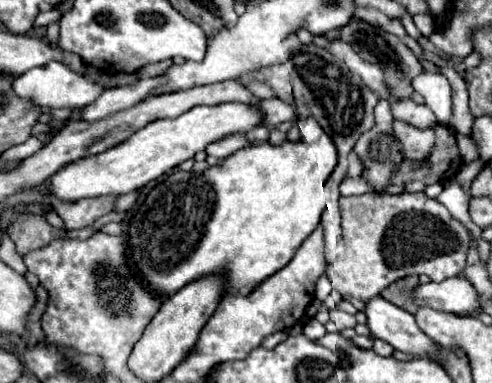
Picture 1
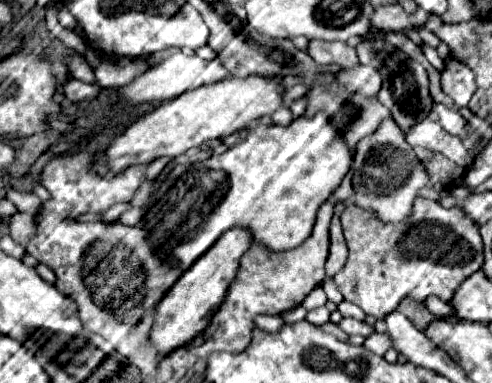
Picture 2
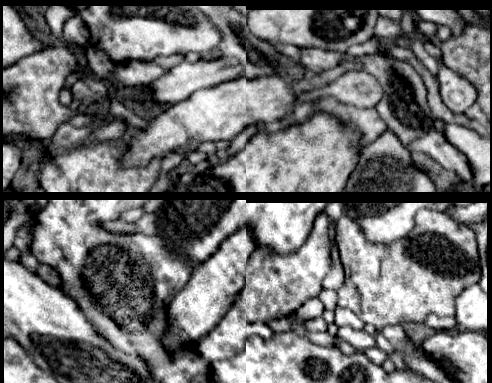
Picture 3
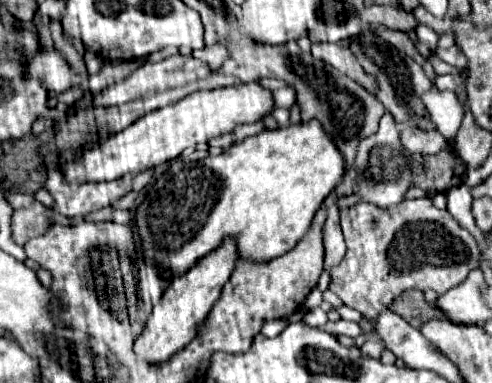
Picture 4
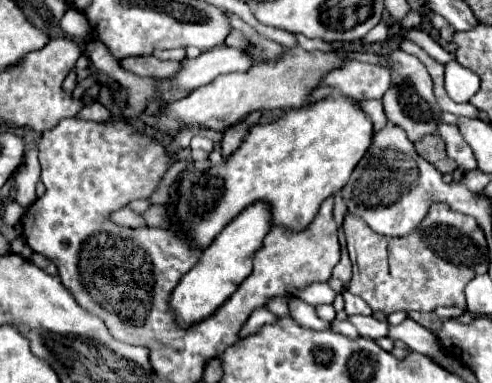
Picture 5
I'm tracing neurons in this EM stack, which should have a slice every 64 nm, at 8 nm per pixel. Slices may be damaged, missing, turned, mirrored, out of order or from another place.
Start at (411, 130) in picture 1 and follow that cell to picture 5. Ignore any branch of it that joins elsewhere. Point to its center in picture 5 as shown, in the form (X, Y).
(456, 148)

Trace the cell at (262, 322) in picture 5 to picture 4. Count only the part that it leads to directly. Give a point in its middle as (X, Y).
(273, 328)

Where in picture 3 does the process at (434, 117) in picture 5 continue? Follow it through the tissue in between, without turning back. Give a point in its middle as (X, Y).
(405, 108)

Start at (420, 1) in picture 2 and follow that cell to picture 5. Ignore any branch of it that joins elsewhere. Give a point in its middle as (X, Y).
(458, 13)

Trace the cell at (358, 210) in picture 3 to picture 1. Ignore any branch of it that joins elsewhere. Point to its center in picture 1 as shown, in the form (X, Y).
(379, 150)

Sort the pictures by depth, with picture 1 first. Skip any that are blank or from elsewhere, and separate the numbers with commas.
1, 4, 2, 3, 5

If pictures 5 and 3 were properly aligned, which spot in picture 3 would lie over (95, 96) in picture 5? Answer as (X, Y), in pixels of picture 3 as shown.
(97, 101)

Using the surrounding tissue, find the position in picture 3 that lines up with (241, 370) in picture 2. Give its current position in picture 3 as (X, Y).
(245, 378)

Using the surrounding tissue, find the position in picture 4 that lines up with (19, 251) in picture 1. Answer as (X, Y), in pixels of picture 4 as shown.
(17, 240)

